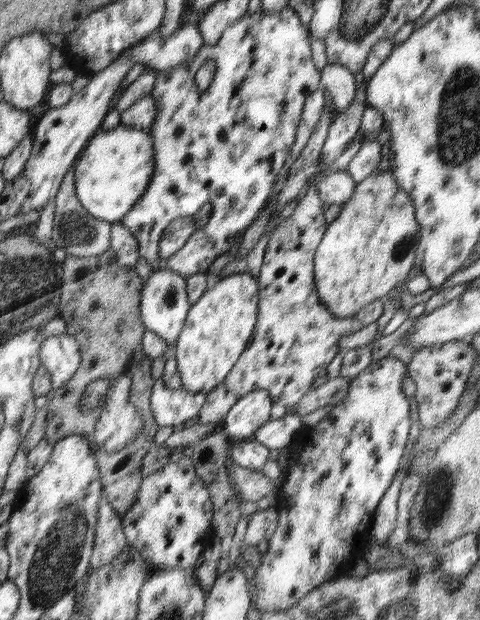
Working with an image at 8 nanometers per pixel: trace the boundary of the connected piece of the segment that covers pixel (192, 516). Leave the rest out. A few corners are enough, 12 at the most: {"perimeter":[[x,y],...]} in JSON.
{"perimeter":[[175,453],[142,477],[122,519],[156,570],[195,567],[212,496]]}

